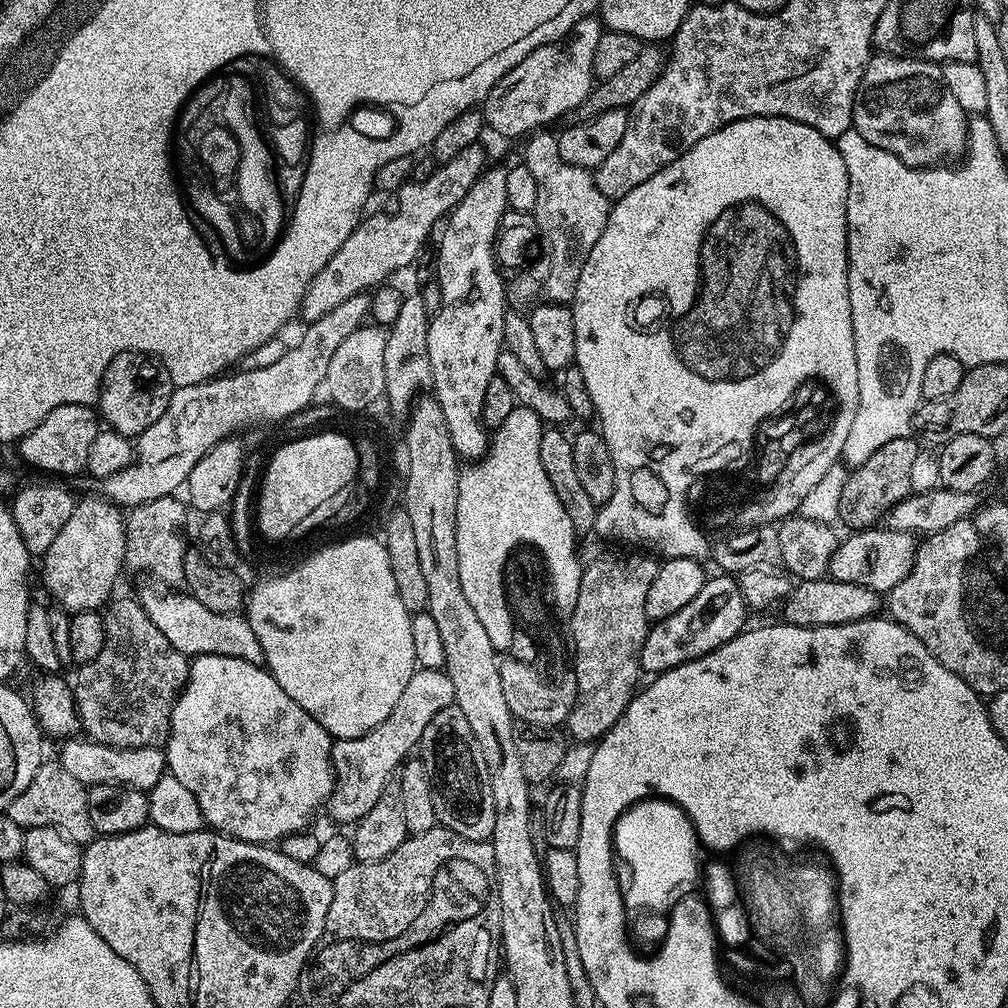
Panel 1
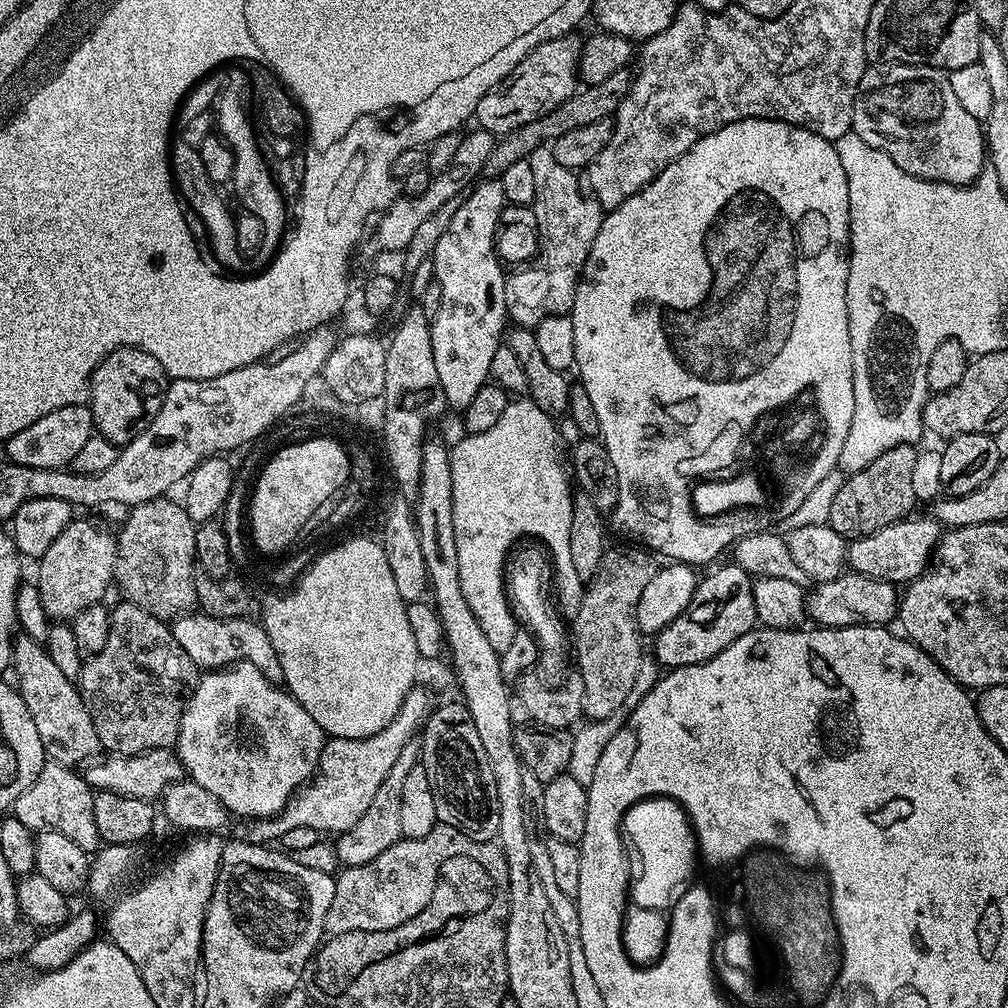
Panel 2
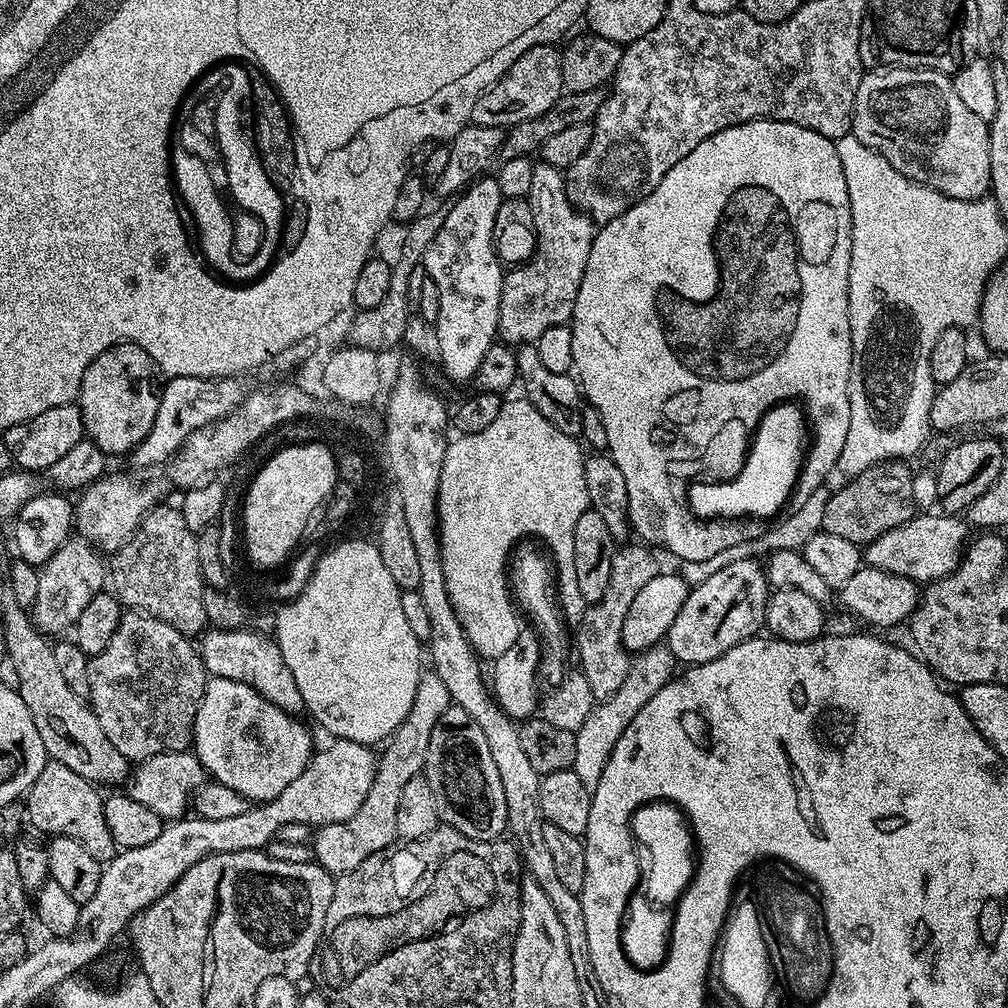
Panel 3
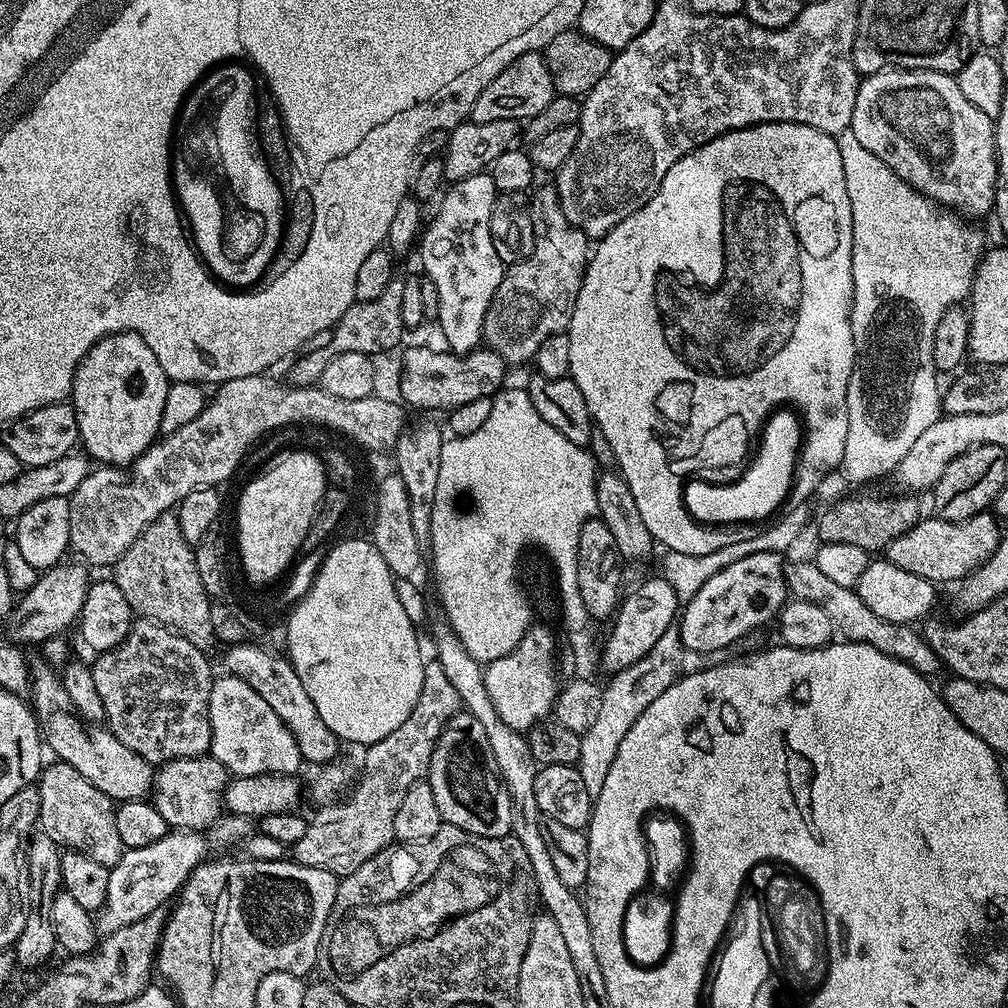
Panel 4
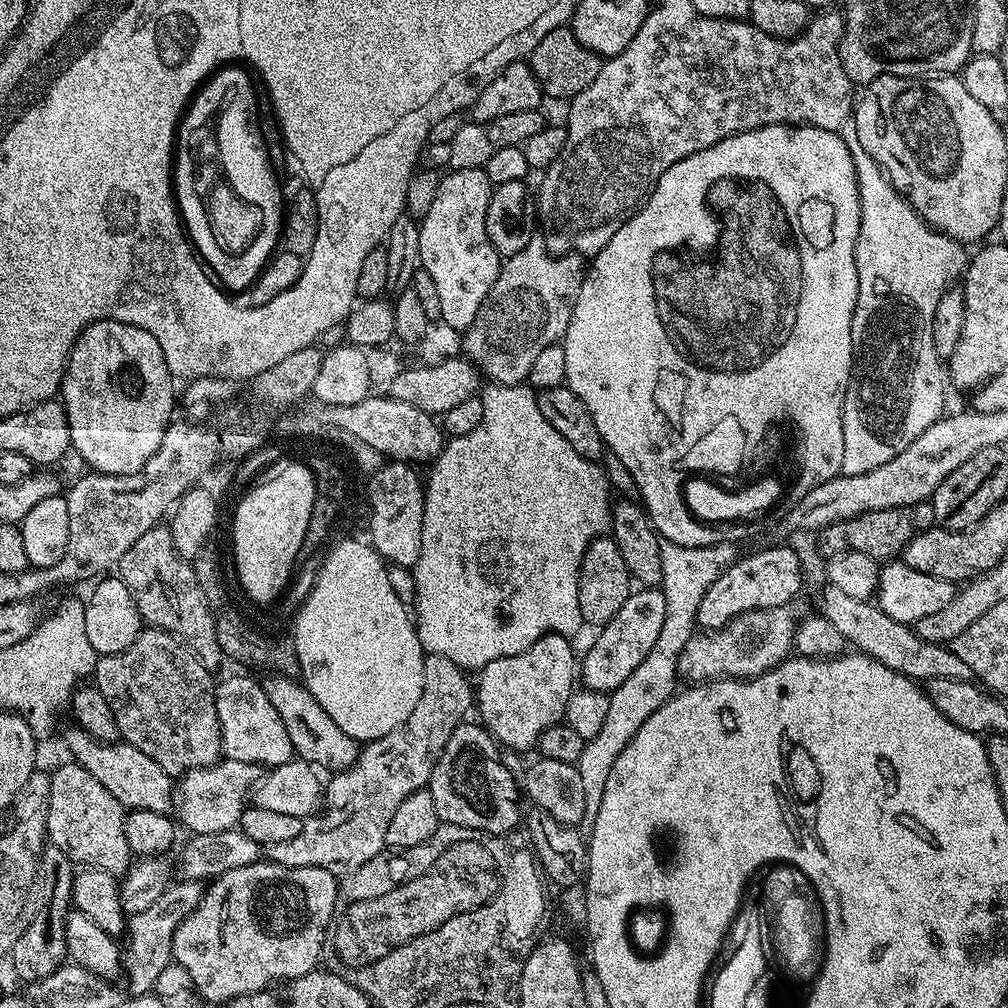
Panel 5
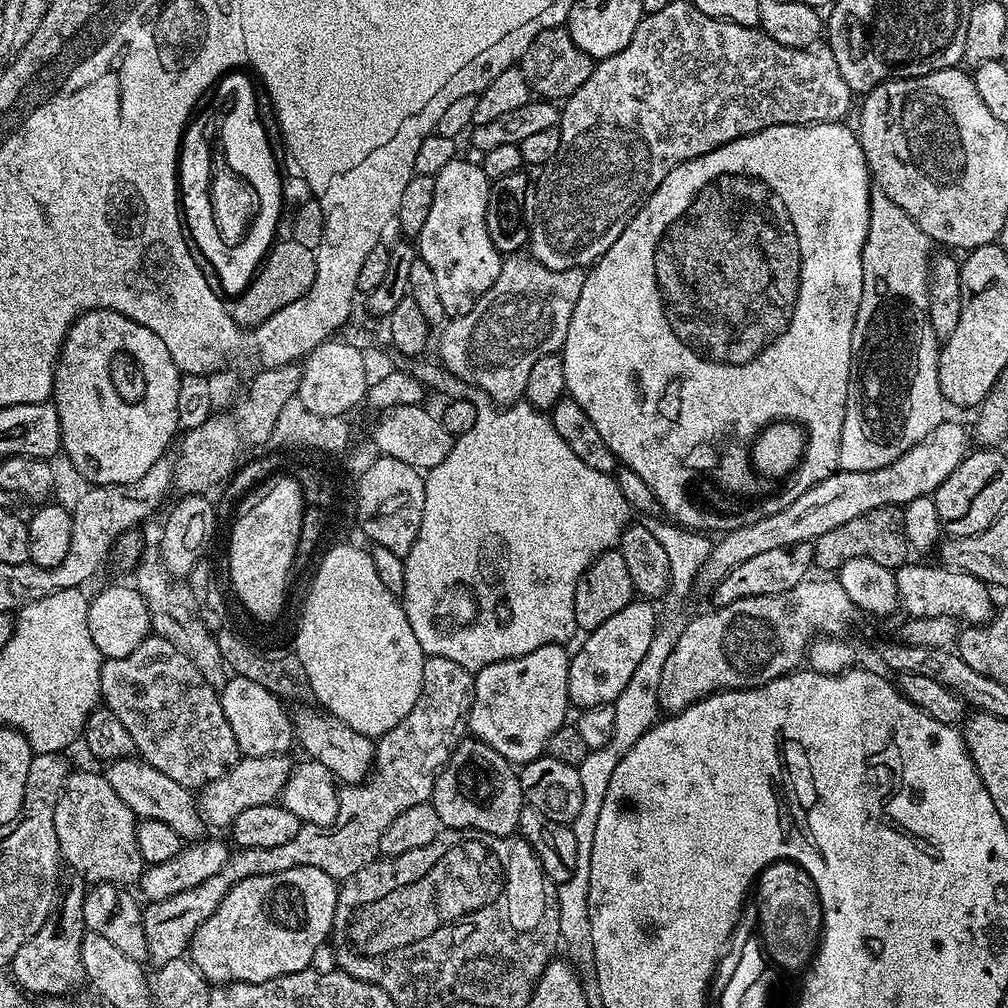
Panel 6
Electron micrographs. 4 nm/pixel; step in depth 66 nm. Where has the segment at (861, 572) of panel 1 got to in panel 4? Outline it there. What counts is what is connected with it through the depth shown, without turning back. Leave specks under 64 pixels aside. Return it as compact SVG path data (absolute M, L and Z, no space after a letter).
M991 511L979 512L974 518L966 518L962 522L950 522L939 518L921 518L906 534L894 538L886 549L886 559L894 566L902 566L902 570L910 570L910 574L918 574L918 578L926 578L932 584L943 586L951 580L960 582L971 575L976 568L982 566L999 546L1002 528L1001 521Z

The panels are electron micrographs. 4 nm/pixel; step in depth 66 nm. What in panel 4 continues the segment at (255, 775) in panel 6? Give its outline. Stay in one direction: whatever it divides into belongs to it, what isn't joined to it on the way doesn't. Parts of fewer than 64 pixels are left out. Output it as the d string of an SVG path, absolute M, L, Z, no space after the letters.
M211 754L178 758L159 765L154 772L154 803L172 830L207 830L222 815L222 797L230 773Z

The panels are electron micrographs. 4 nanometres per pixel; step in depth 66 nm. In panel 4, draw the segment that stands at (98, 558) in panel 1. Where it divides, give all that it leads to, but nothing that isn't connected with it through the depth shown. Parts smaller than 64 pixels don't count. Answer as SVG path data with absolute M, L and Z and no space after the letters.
M61 562L41 571L36 577L36 585L15 601L7 620L9 619L8 632L18 640L17 643L43 645L47 641L57 639L64 634L60 632L66 631L71 624L73 627L79 621L82 602L86 602L90 583L89 569L83 563L68 563Z

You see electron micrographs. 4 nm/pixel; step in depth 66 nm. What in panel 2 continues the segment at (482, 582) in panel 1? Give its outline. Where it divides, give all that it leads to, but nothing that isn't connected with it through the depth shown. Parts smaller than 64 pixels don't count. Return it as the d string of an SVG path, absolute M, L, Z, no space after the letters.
M530 398L509 399L506 410L498 423L490 426L490 430L482 430L482 434L465 435L450 448L450 478L452 479L452 510L454 516L454 542L458 548L458 579L462 584L462 594L482 626L482 634L486 634L490 646L502 653L510 646L510 638L514 638L517 628L508 618L504 601L500 596L500 559L504 545L517 533L537 532L547 537L555 549L559 561L560 583L565 587L566 606L569 612L578 611L581 598L584 597L585 581L578 578L578 570L574 570L574 562L570 554L570 518L572 517L572 497L574 484L570 479L566 460L560 457L560 444L556 441L556 424L553 417L548 416Z

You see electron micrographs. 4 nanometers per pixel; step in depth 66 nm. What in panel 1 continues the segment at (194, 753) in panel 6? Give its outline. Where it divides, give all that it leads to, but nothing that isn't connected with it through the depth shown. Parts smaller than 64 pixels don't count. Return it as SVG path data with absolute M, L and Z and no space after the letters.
M117 595L108 601L103 609L104 629L106 630L106 638L102 642L102 650L98 653L98 658L94 658L94 662L86 662L79 665L75 669L76 680L72 684L72 697L76 700L76 716L80 719L80 728L85 732L87 739L97 740L99 744L106 746L114 746L115 748L141 748L142 746L150 746L155 748L163 745L168 739L168 731L170 730L170 718L172 711L176 705L176 700L180 697L180 691L184 688L184 683L188 681L189 657L183 652L177 650L174 646L170 646L170 641L162 634L162 630L158 630L158 626L154 626L154 622L150 622L150 618L146 614L146 610L140 605L139 599L128 596Z

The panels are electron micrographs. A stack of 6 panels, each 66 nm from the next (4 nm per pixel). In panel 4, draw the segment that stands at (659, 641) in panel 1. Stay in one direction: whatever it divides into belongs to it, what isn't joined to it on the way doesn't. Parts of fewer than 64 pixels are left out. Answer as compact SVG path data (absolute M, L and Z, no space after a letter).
M778 552L746 554L738 562L730 562L694 598L683 605L678 616L680 643L689 653L716 652L728 648L747 632L760 628L777 619L780 607L789 599L790 593L784 581L785 557Z

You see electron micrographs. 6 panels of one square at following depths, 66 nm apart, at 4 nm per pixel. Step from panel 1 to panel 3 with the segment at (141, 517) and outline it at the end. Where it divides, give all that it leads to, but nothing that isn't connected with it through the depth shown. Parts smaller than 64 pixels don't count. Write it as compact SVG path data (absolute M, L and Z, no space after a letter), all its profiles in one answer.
M160 502L149 509L141 518L141 524L129 540L118 549L110 560L110 588L117 600L125 609L134 612L145 612L170 626L174 630L192 638L203 633L209 627L204 605L206 585L202 566L198 566L197 533L186 526L186 518L182 518L179 507Z

